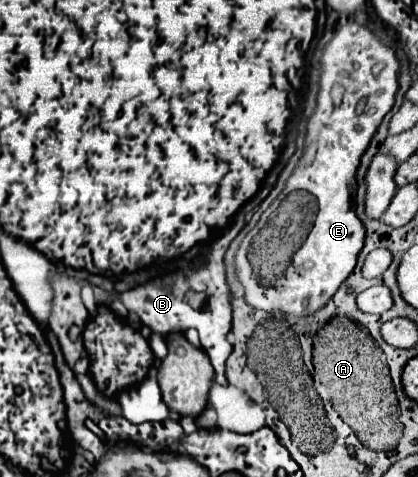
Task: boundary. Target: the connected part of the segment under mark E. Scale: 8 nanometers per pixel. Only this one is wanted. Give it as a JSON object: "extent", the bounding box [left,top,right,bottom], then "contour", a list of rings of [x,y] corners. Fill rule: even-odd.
{"extent":[234,16,398,318],"contour":[[[344,16],[339,17],[335,25],[334,38],[329,38],[325,25],[324,34],[309,63],[320,69],[317,81],[319,90],[315,93],[316,108],[308,118],[305,136],[306,146],[316,146],[316,156],[312,162],[300,162],[280,194],[285,199],[292,190],[303,190],[315,197],[317,213],[310,238],[306,238],[306,242],[296,250],[292,262],[284,270],[284,276],[280,276],[274,286],[258,284],[246,258],[248,244],[240,244],[234,256],[236,278],[244,288],[246,304],[266,312],[292,314],[296,318],[324,308],[324,304],[338,292],[340,284],[356,266],[356,256],[364,244],[364,226],[352,210],[352,196],[346,194],[356,190],[354,176],[360,156],[368,148],[378,124],[392,108],[394,94],[398,90],[398,62],[394,52],[378,42],[378,38],[364,24],[355,21],[344,24]],[[346,90],[362,98],[344,98]],[[370,108],[374,108],[372,114],[368,114]]]}

